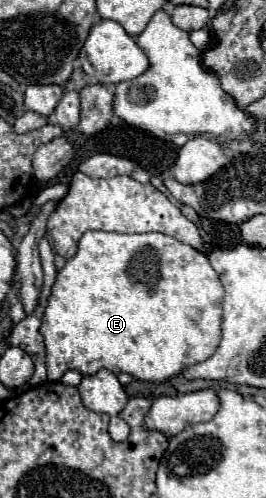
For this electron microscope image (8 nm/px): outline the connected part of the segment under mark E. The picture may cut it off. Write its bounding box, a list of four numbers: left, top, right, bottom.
[41,231,223,381]

